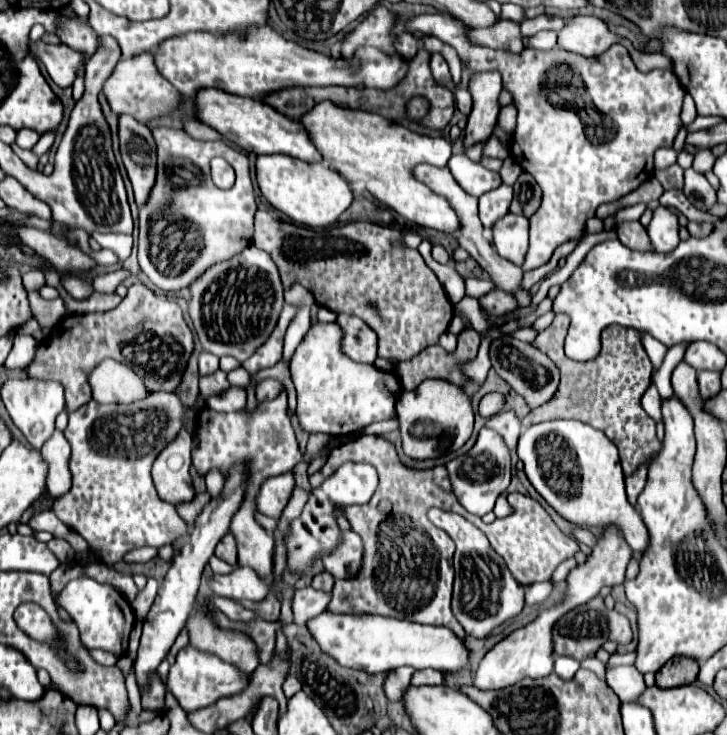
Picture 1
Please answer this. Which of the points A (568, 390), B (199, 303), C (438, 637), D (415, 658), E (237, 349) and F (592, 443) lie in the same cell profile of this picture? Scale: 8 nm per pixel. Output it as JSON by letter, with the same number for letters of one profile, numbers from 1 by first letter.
{"A":1,"B":2,"C":3,"D":3,"E":2,"F":4}

